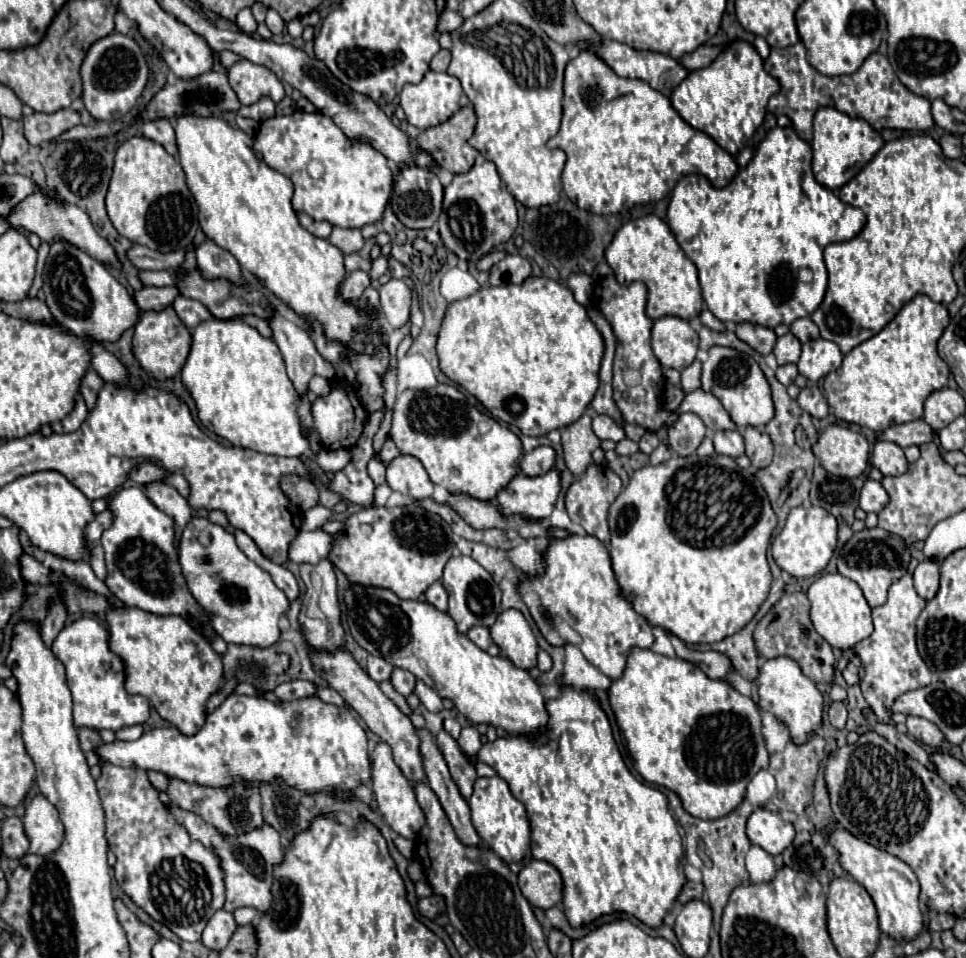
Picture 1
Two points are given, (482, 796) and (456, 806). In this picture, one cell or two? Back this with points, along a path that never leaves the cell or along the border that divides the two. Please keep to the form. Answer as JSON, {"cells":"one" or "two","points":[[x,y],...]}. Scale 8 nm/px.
{"cells":"two","points":[[467,800],[467,804],[469,805],[470,810],[471,822],[473,823],[475,830],[477,830],[477,834],[481,837],[483,844]]}

